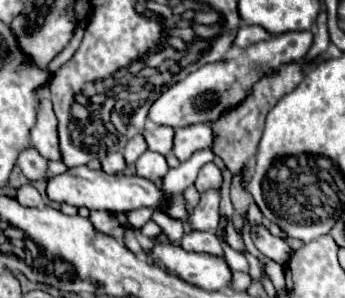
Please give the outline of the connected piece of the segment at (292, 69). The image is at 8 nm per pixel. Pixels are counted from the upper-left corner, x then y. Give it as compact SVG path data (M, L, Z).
M292 62L292 64L286 64L278 70L278 74L268 74L264 76L260 82L254 84L254 90L252 94L246 98L246 102L234 110L228 110L226 114L220 116L220 120L216 120L212 126L214 134L216 134L216 142L212 146L214 154L222 158L222 162L228 166L230 172L236 172L236 170L242 170L248 162L252 162L254 154L256 154L256 146L258 146L258 140L262 136L262 130L264 130L264 122L266 122L266 114L272 110L272 106L276 106L276 102L292 92L304 78L304 70L298 62Z

